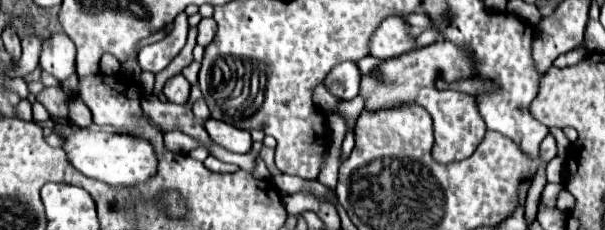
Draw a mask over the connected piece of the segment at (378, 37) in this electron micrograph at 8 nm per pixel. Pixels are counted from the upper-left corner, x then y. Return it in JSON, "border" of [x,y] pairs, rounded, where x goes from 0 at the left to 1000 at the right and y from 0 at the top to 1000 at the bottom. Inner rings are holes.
{"border":[[[640,74],[626,100],[610,170],[610,239],[623,257],[660,248],[686,204],[686,170],[673,152],[669,100],[660,74]]]}

